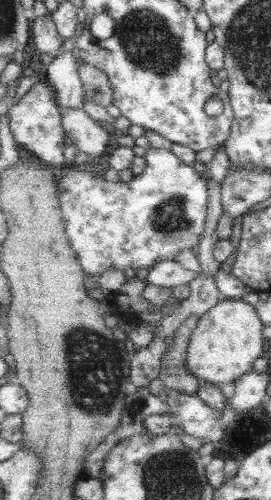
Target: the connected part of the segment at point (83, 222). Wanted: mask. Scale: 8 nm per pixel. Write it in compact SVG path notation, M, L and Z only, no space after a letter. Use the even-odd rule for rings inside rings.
M149 149L145 152L146 168L128 182L107 180L97 169L77 167L62 169L59 173L59 197L64 210L64 222L74 252L81 267L97 280L100 275L116 267L121 271L130 267L153 269L161 259L173 260L180 251L196 250L205 233L207 219L207 179L192 166L183 163L167 149Z

